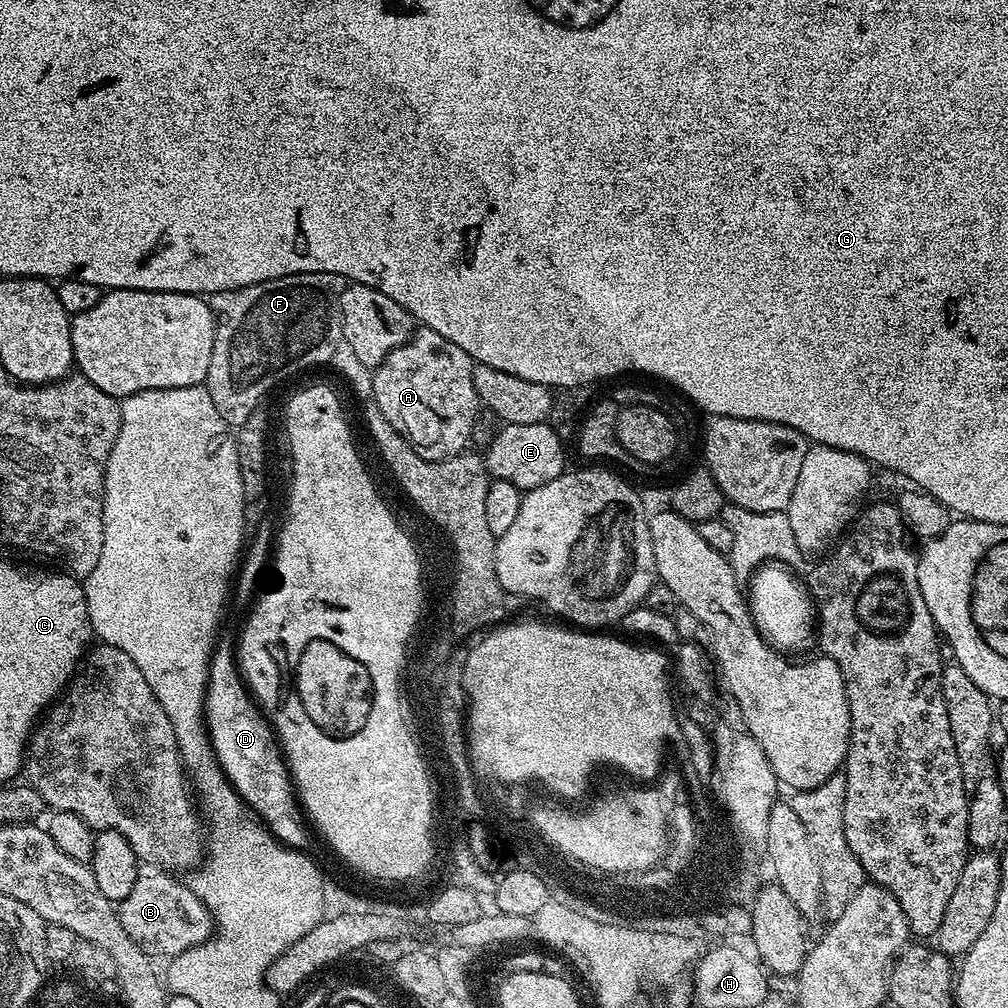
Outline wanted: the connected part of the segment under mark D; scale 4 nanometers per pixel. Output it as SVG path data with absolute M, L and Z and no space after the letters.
M223 642L215 645L212 663L208 666L208 690L204 697L204 714L208 722L208 736L212 739L212 748L216 751L218 762L227 774L234 790L244 799L244 803L263 823L269 832L277 838L288 838L296 832L296 828L288 820L296 820L302 816L302 808L294 791L294 781L289 773L288 765L282 755L282 749L274 735L274 729L266 719L263 711L254 703L241 673L238 671L238 660L234 648Z

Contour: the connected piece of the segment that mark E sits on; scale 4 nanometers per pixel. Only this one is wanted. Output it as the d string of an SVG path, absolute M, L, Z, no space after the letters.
M504 424L492 443L483 453L484 466L489 477L506 482L514 482L522 490L537 488L554 478L564 475L564 444L553 425L543 424Z

